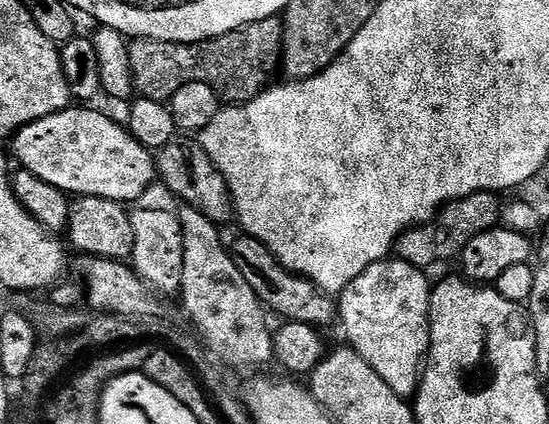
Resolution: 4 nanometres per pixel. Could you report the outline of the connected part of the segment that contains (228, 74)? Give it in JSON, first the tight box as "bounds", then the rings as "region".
{"bounds":[129,17,285,104],"region":[[[280,17],[268,18],[267,20],[259,20],[255,24],[251,24],[246,29],[236,30],[230,34],[224,34],[218,38],[208,38],[205,42],[156,42],[155,40],[133,40],[129,42],[129,63],[131,64],[131,72],[133,73],[133,89],[142,99],[149,99],[161,103],[168,103],[169,99],[175,96],[175,92],[179,92],[179,88],[183,88],[183,84],[195,84],[202,82],[207,84],[213,91],[217,93],[218,98],[225,104],[240,104],[249,102],[252,98],[258,98],[262,92],[274,81],[273,73],[278,73],[281,64],[281,41],[285,38],[285,24]]]}

